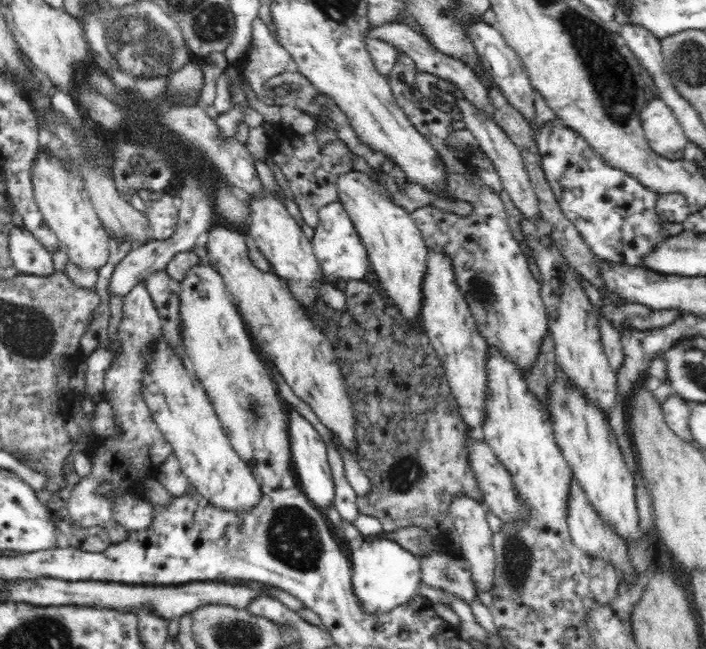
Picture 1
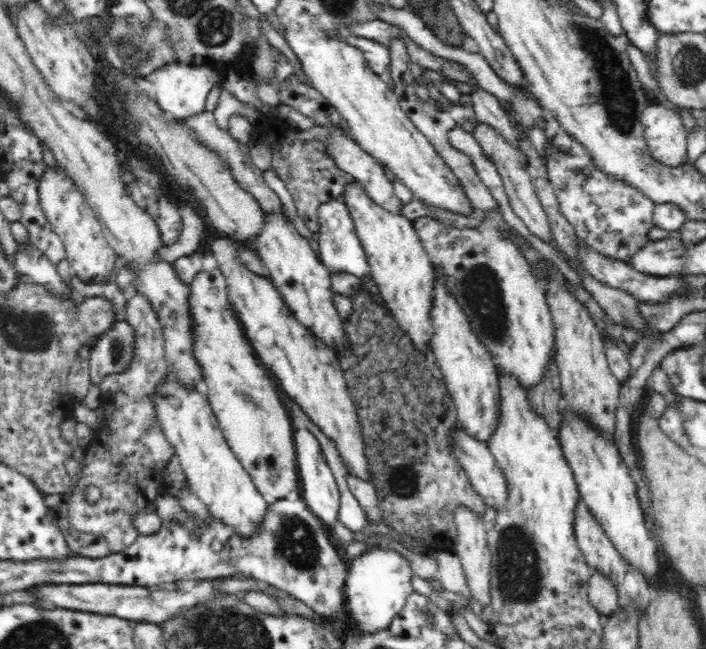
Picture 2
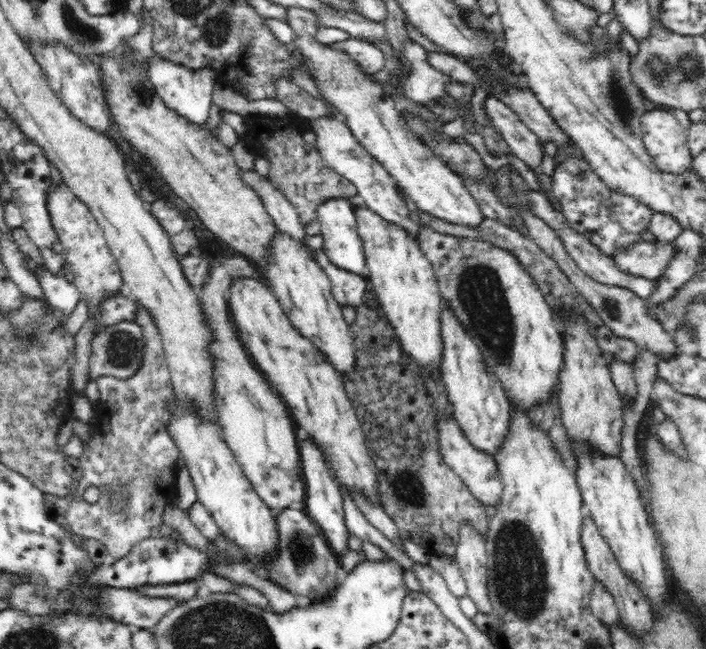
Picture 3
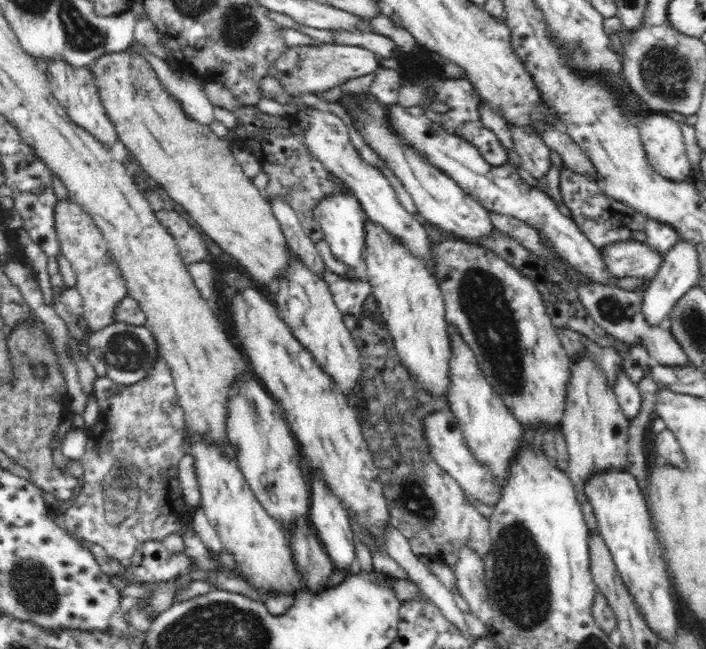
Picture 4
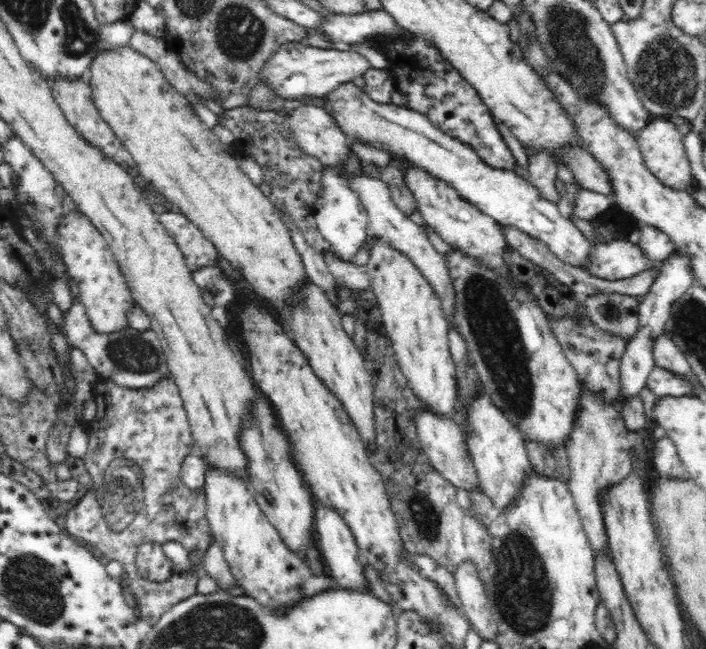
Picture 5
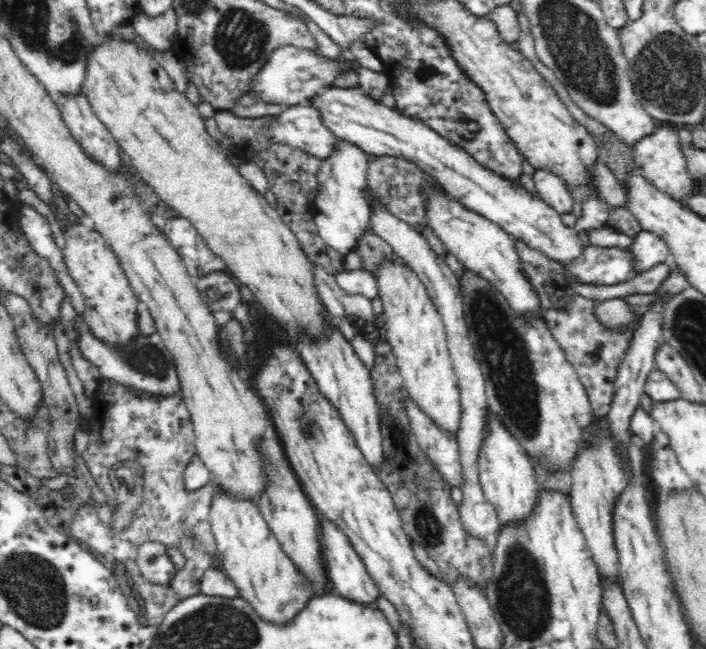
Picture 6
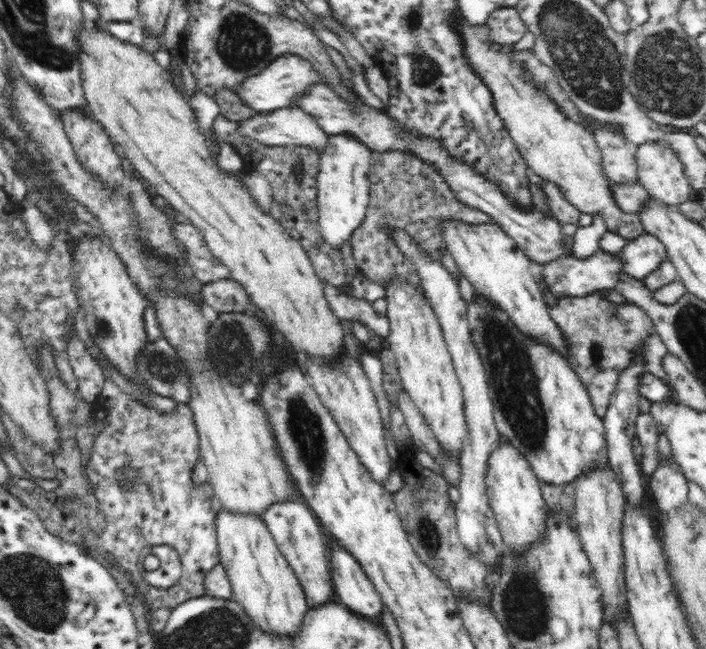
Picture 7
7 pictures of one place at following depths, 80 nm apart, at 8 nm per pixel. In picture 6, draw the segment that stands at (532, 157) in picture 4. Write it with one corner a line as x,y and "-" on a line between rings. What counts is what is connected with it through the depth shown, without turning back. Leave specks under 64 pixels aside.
535,171
532,178
540,198
554,208
558,214
570,214
573,200
562,178
553,172

